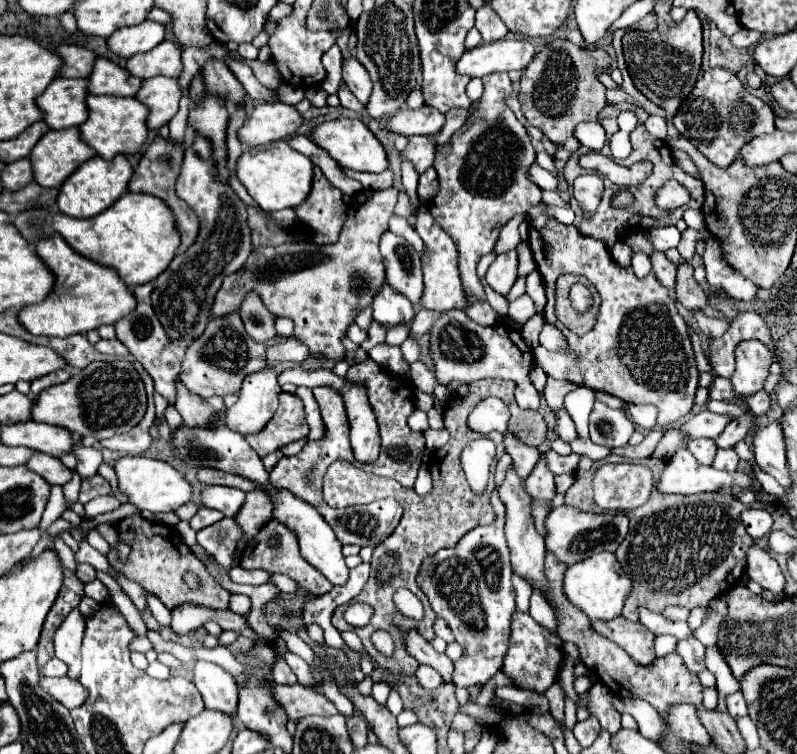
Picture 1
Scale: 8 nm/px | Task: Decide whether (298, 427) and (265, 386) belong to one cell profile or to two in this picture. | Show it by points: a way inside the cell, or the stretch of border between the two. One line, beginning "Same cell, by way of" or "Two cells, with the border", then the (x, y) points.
Two cells, with the border (245, 437), (256, 435), (264, 429), (264, 426), (274, 417), (279, 406), (279, 393), (283, 392)

